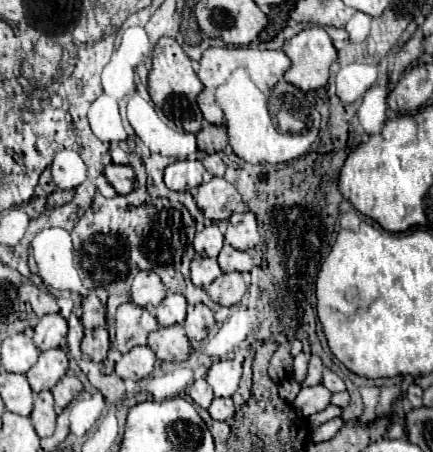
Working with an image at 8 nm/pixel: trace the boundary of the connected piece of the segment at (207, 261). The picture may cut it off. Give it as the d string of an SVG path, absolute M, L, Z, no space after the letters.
M196 256L192 260L190 272L192 272L192 284L200 286L200 288L208 288L222 274L222 270L214 258L202 258L202 256Z

